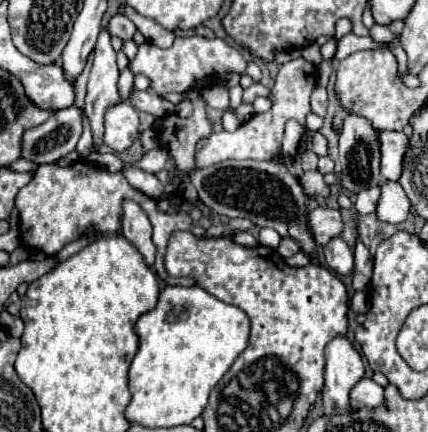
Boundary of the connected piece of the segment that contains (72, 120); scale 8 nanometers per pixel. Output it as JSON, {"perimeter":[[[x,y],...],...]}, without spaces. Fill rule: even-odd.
{"perimeter":[[[76,106],[54,112],[46,122],[30,128],[22,136],[20,158],[34,164],[52,164],[76,150],[82,134],[80,110]]]}

